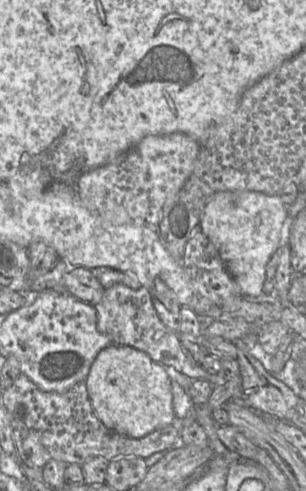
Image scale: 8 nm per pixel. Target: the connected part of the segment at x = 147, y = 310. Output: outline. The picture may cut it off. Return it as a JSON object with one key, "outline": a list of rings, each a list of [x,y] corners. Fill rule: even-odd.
{"outline":[[[120,283],[114,284],[105,289],[102,299],[94,307],[97,311],[97,329],[108,336],[112,343],[138,349],[152,360],[164,366],[174,367],[191,379],[213,382],[217,386],[227,382],[220,375],[205,371],[185,353],[180,334],[167,328],[160,320],[147,288],[132,289]]]}

